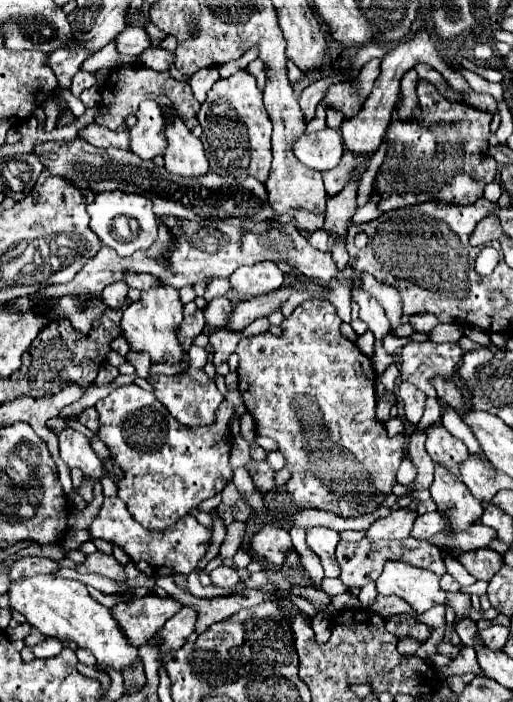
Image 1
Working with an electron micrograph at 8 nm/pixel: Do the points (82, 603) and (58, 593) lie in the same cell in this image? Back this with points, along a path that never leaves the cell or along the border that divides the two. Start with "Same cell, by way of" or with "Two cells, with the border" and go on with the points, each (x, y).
Same cell, by way of (70, 596)

